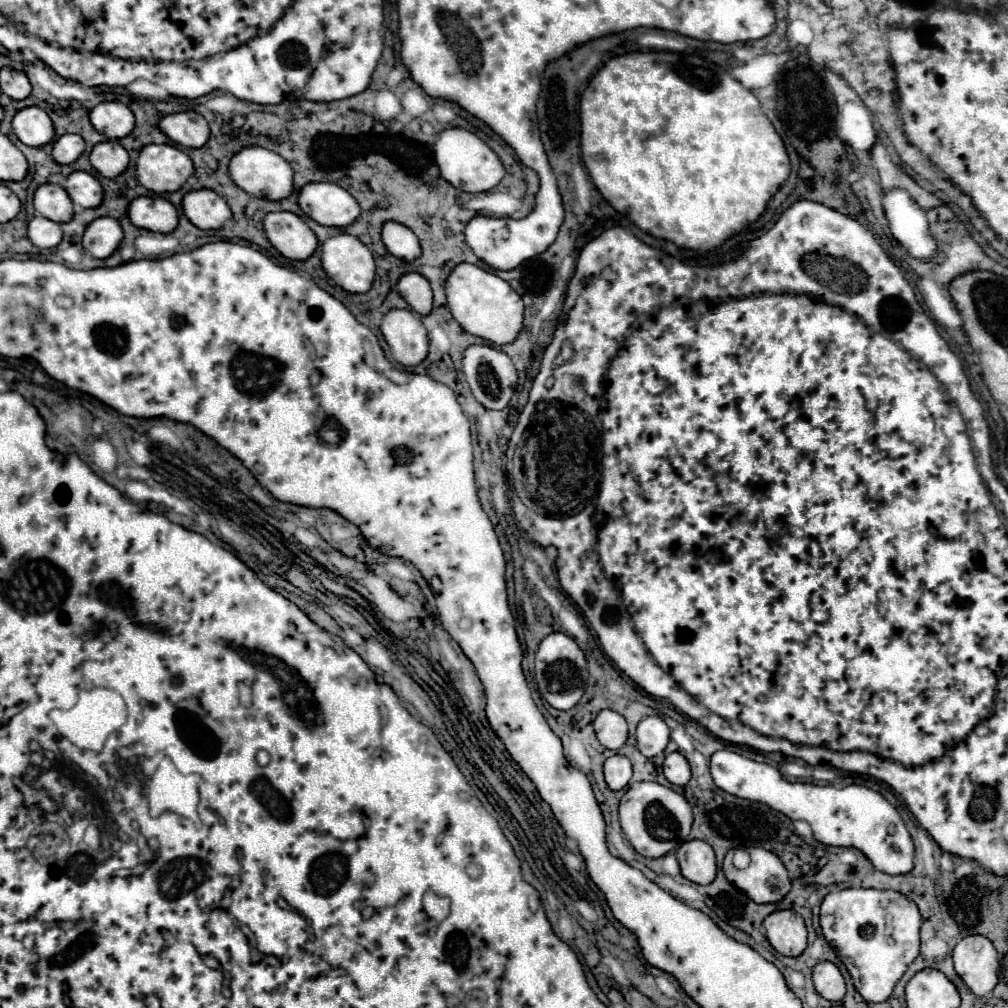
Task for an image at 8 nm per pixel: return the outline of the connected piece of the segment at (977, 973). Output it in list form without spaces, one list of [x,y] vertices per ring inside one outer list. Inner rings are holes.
[[[982,935],[958,941],[952,951],[954,969],[974,995],[988,995],[998,983],[998,955],[994,945]]]

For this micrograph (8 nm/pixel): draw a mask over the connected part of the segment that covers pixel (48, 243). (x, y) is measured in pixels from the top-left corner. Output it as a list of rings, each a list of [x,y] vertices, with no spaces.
[[[32,217],[28,221],[28,239],[40,249],[50,249],[62,241],[62,229],[46,217]]]

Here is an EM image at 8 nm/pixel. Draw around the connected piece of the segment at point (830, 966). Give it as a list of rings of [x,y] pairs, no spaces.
[[[822,961],[812,969],[812,981],[814,981],[816,991],[828,1001],[836,1003],[846,993],[844,977],[842,977],[840,969],[830,961]]]

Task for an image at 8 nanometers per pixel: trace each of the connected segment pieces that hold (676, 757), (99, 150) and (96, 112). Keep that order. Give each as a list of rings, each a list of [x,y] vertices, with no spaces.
[[[670,753],[664,759],[664,777],[672,785],[686,785],[690,781],[690,765],[680,753]]]
[[[102,141],[90,151],[92,167],[104,177],[116,177],[128,167],[128,151],[118,141]]]
[[[104,101],[98,103],[90,111],[90,121],[94,129],[108,139],[122,139],[134,129],[134,115],[128,105],[120,101]]]

